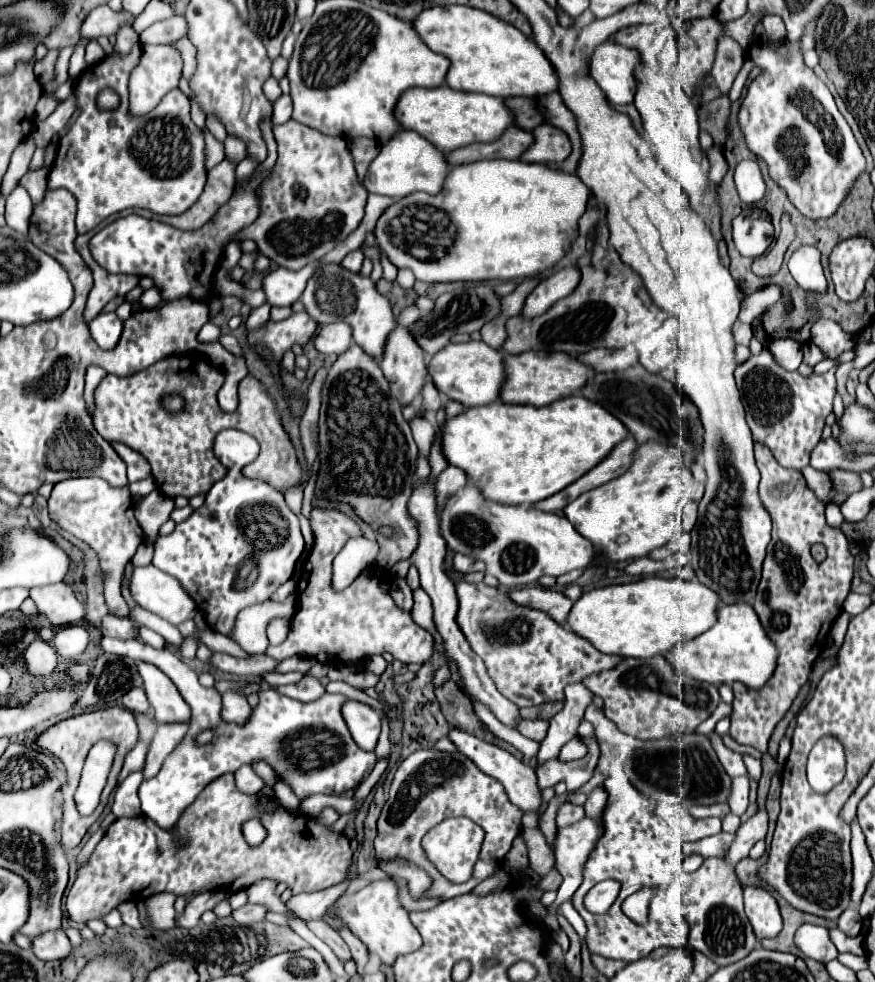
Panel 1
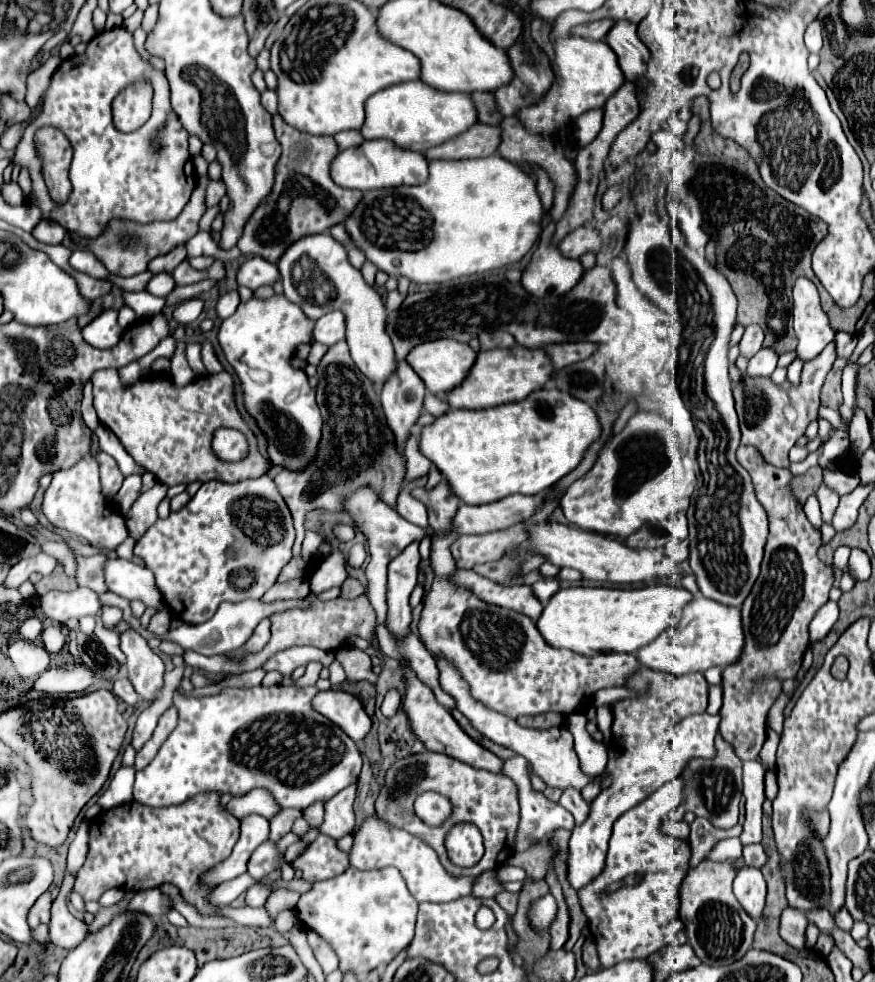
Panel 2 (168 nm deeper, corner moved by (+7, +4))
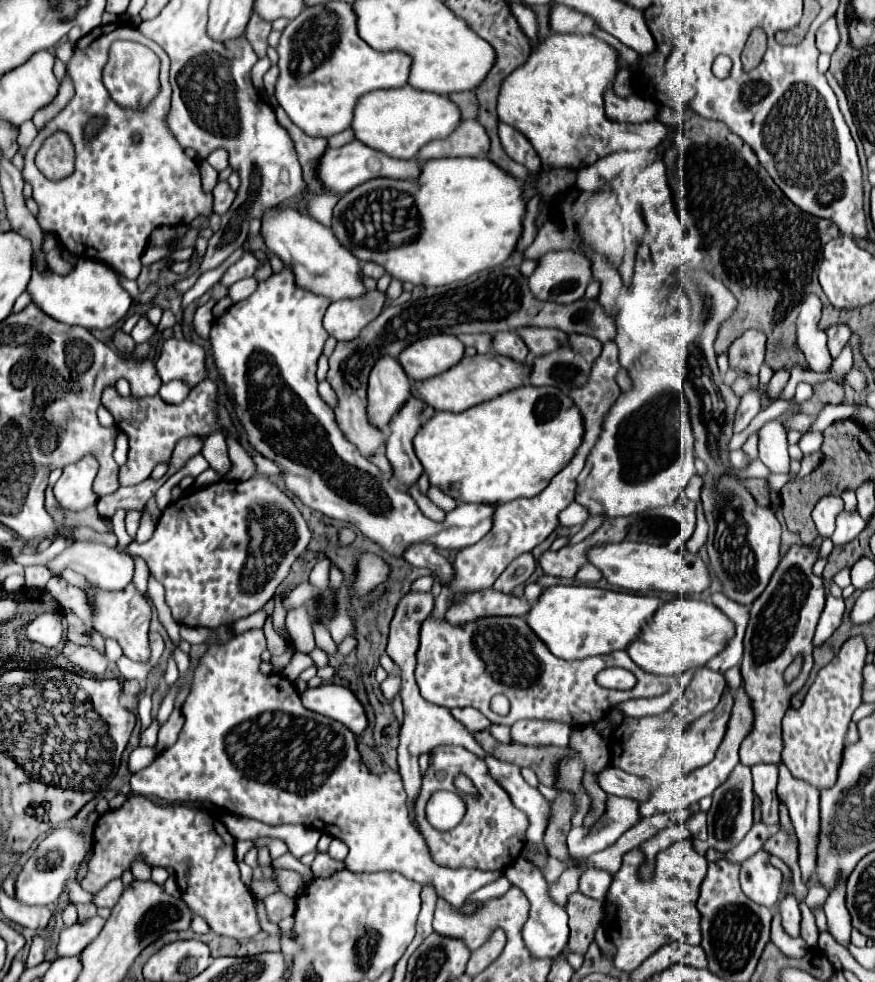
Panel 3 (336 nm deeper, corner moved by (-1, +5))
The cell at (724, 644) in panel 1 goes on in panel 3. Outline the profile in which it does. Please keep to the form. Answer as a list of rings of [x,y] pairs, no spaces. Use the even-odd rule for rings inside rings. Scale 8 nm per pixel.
[[[677,597],[663,603],[663,607],[655,613],[655,617],[651,617],[649,625],[643,629],[635,645],[629,645],[627,653],[647,673],[675,677],[689,669],[705,667],[729,645],[733,637],[735,625],[719,607],[701,599]]]

